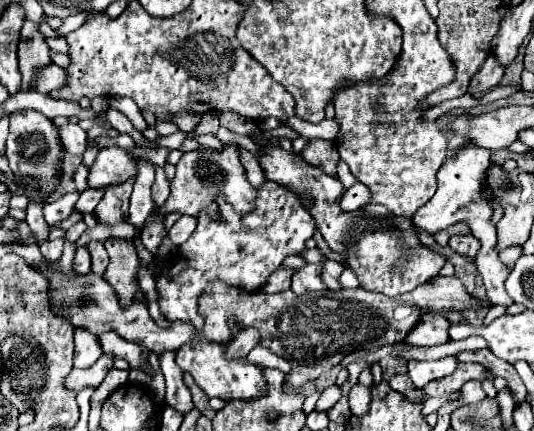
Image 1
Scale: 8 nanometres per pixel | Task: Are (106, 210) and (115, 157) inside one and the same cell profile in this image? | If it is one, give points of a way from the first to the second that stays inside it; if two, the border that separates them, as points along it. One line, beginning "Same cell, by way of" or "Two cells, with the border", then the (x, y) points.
Two cells, with the border (104, 189), (112, 185), (119, 185), (121, 184), (121, 182), (124, 182), (125, 180), (133, 179), (134, 177), (136, 177)

